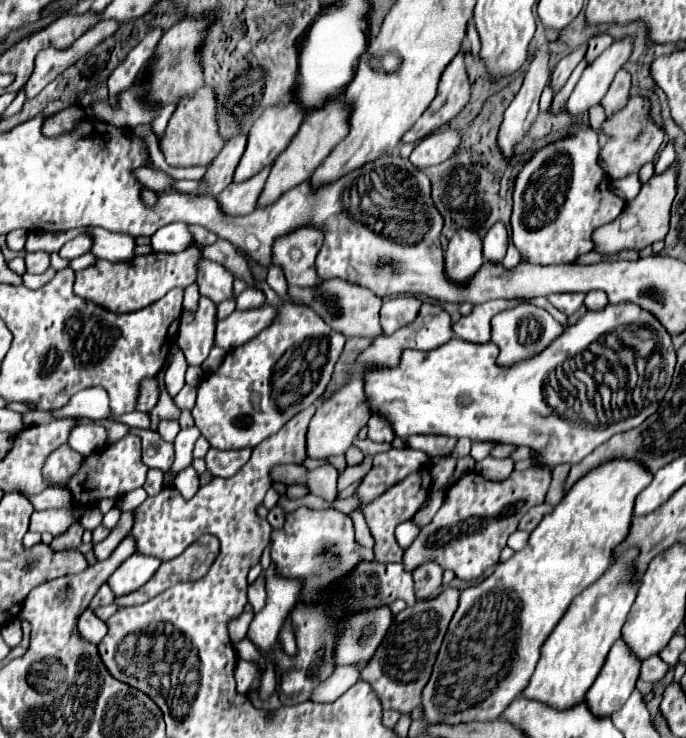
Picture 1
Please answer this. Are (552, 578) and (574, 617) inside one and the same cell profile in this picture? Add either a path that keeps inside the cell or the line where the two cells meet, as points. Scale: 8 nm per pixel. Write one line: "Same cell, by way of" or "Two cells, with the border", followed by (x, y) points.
Two cells, with the border (539, 659), (542, 645), (550, 636), (550, 633), (557, 627), (572, 601), (578, 595), (583, 594), (596, 581), (599, 581), (600, 577), (609, 568)

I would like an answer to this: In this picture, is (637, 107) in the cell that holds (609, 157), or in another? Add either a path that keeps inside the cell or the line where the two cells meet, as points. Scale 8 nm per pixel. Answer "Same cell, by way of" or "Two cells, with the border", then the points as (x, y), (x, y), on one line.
Same cell, by way of (622, 134)

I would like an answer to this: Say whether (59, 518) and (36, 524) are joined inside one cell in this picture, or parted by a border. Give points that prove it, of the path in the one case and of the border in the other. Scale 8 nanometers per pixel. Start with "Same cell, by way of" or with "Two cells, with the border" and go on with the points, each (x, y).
Same cell, by way of (47, 521)

